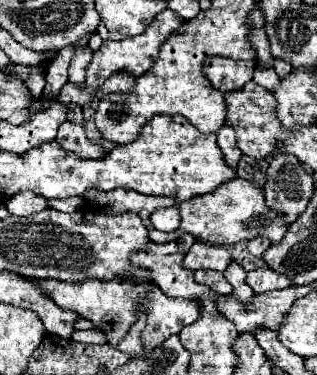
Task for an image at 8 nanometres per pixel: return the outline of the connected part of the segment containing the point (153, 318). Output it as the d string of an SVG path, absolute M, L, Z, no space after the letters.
M117 278L109 282L85 280L81 284L79 282L69 284L69 282L59 282L59 280L39 280L39 284L41 284L41 290L47 292L55 300L55 304L59 304L65 310L77 312L79 316L91 320L99 330L103 330L111 346L117 346L117 342L127 334L129 326L137 320L135 314L139 306L143 306L143 310L147 310L147 326L141 334L145 356L149 356L151 350L159 346L163 340L167 340L171 334L179 334L179 330L185 324L193 324L197 320L197 310L199 310L195 302L165 296L153 282L135 286L129 278Z

